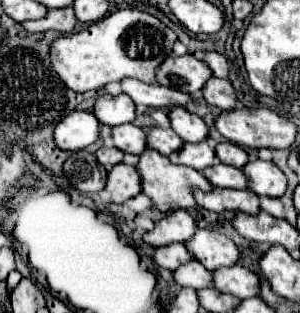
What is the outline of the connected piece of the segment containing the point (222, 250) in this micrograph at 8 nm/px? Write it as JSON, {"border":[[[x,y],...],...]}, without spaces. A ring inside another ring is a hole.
{"border":[[[198,229],[194,237],[188,239],[184,245],[192,253],[192,257],[210,271],[234,265],[240,255],[238,247],[230,237],[208,229]]]}

